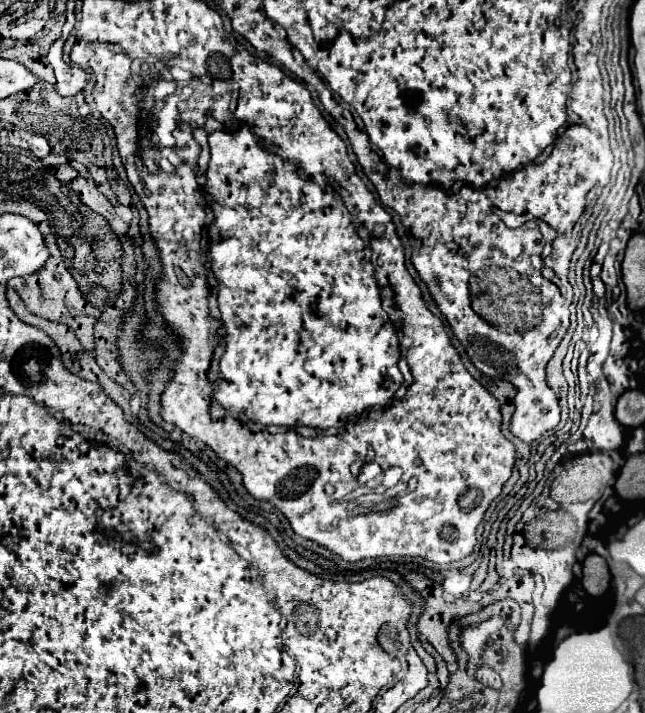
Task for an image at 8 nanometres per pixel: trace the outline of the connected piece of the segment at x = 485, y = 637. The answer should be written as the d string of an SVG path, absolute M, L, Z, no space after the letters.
M491 617L483 623L477 623L477 625L467 625L461 629L461 647L463 651L469 655L469 665L467 665L467 671L473 675L479 665L483 663L481 655L489 643L489 637L493 633L497 633L499 629L503 627L503 619L501 617Z

